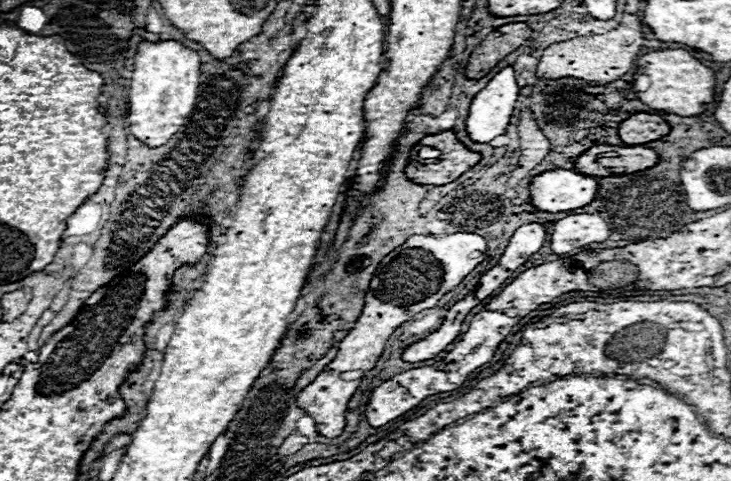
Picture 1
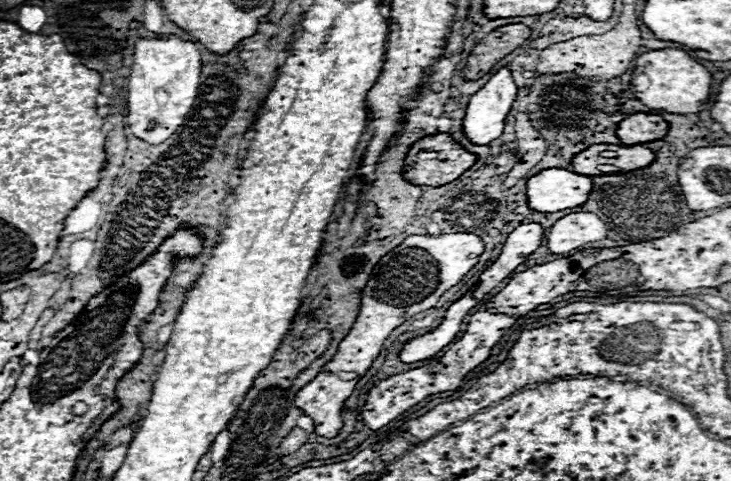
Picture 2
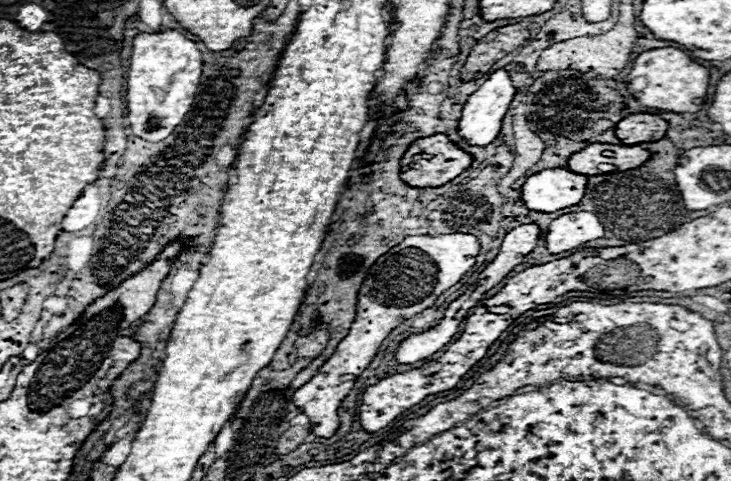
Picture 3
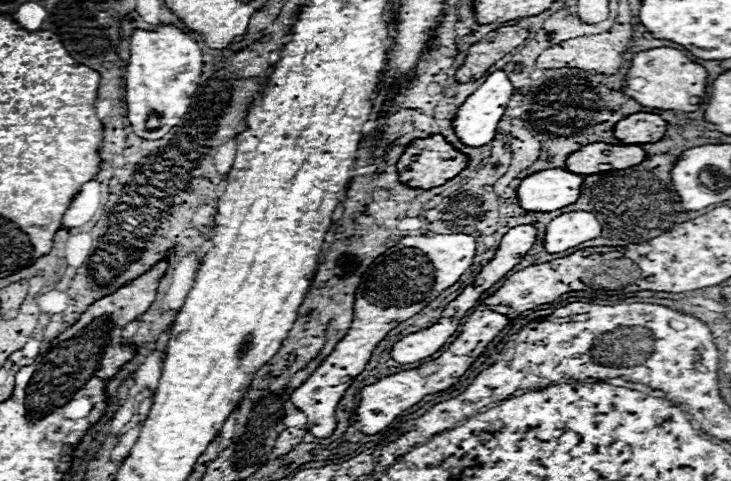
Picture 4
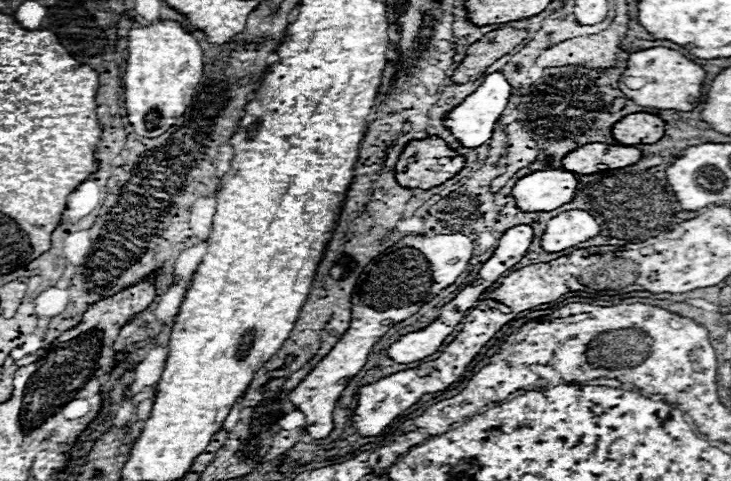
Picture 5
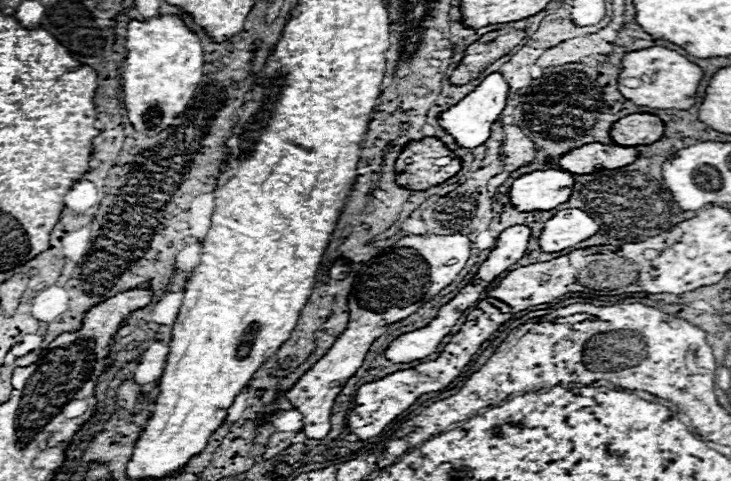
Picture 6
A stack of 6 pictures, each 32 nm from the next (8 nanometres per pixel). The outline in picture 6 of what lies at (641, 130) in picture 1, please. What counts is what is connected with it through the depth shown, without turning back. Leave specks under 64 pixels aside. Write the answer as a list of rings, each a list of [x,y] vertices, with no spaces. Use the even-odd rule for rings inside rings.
[[[630,114],[614,122],[610,130],[612,142],[620,146],[640,146],[654,144],[664,134],[664,122],[652,114]]]

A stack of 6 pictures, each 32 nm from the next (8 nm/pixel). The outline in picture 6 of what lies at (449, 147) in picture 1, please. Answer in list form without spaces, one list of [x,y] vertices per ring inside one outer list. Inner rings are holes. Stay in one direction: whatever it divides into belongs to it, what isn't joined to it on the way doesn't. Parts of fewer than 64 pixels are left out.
[[[438,138],[408,142],[394,164],[396,184],[406,190],[428,190],[458,174],[460,168],[460,160]],[[438,158],[450,158],[450,162],[436,166]]]

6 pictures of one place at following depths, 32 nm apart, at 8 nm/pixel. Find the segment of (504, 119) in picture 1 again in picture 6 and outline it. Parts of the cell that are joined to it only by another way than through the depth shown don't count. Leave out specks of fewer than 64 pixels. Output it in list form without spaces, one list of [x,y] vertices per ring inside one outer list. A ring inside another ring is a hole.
[[[494,72],[486,76],[466,98],[462,98],[456,106],[444,110],[438,116],[438,124],[456,140],[460,148],[476,148],[484,144],[490,138],[490,126],[492,122],[500,116],[500,112],[506,106],[506,96],[508,96],[508,84],[504,82],[502,74]]]

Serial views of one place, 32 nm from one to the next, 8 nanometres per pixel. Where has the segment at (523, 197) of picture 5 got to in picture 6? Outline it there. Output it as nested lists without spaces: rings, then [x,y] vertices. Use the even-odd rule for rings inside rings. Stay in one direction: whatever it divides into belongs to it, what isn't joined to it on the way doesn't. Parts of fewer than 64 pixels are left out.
[[[534,170],[514,180],[508,196],[516,210],[552,210],[570,198],[574,178],[566,170]]]

